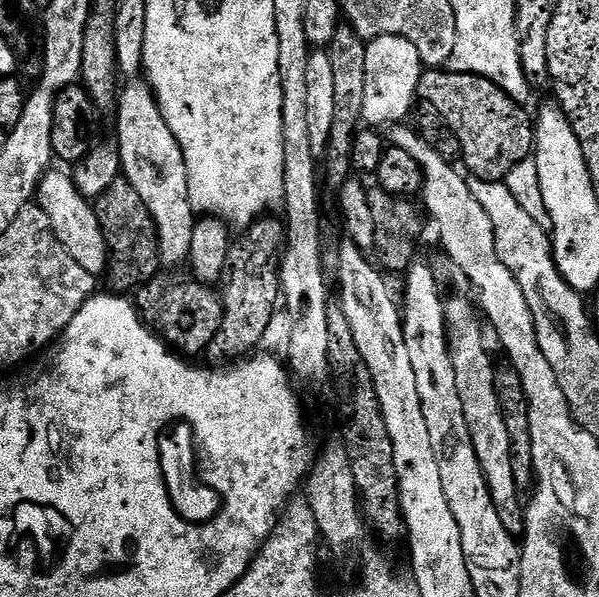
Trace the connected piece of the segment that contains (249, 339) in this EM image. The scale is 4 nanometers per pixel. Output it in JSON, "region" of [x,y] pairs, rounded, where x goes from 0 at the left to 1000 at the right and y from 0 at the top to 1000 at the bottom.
{"region":[[[432,363],[386,405],[374,466],[367,474],[371,536],[367,551],[342,585],[342,600],[394,605],[426,586],[457,534],[457,513],[467,508],[464,446],[474,380],[457,363]]]}

